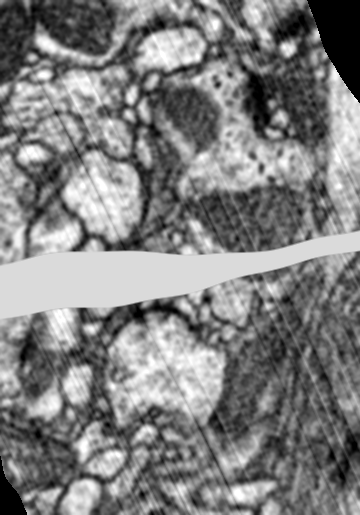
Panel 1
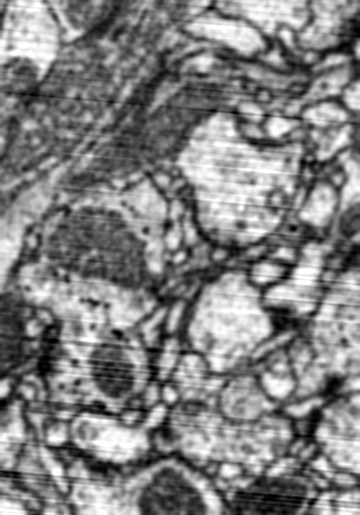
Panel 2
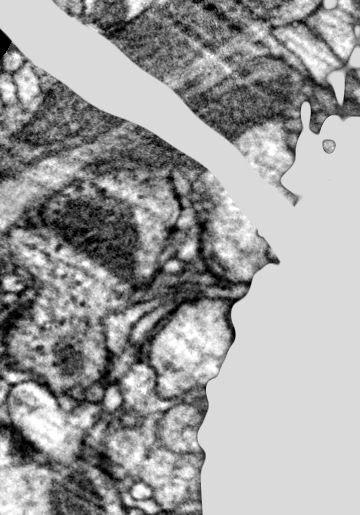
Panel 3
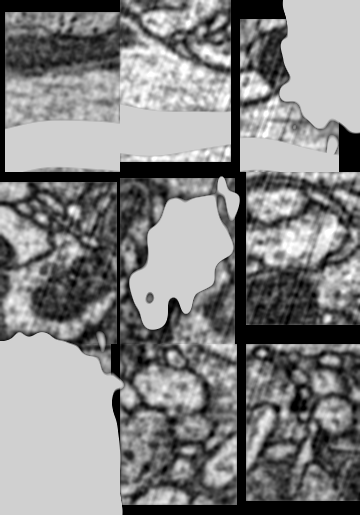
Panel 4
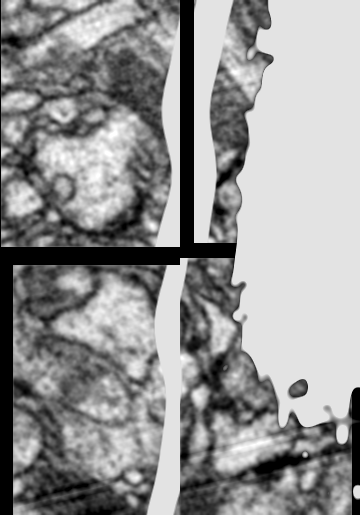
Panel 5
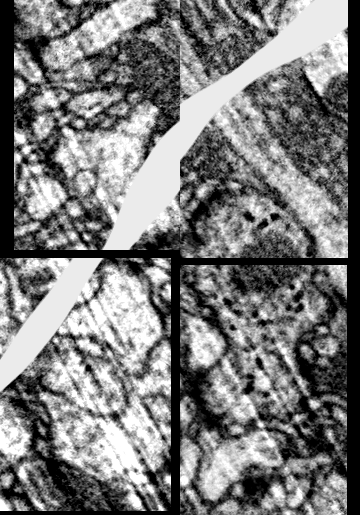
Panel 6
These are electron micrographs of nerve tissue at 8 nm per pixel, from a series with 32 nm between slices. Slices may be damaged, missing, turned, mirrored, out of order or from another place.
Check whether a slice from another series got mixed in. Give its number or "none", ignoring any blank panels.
4

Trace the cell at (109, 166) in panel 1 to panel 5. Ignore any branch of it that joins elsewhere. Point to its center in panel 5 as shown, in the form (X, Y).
(120, 324)

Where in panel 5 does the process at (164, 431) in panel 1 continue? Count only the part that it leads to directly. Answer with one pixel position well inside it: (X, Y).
(109, 101)

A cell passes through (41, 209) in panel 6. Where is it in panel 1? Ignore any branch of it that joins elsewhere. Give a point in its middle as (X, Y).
(78, 388)

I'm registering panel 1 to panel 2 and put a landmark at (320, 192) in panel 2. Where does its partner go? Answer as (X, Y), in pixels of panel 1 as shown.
(81, 393)

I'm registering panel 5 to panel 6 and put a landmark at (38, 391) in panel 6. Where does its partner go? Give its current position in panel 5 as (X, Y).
(35, 395)

